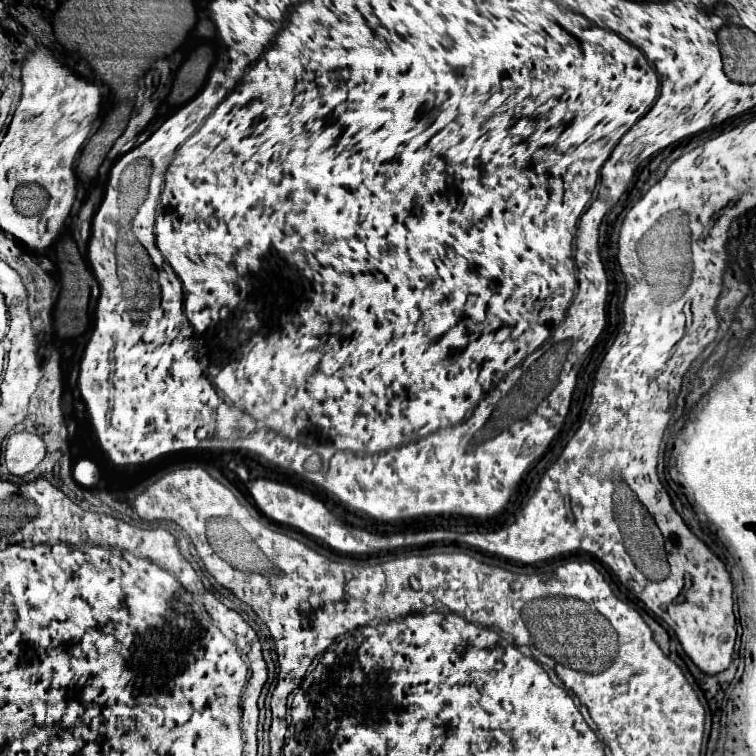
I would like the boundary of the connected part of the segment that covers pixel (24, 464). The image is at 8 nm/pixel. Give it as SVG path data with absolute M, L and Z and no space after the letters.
M16 432L8 438L4 456L10 474L22 478L42 462L42 458L46 456L46 446L38 434Z

